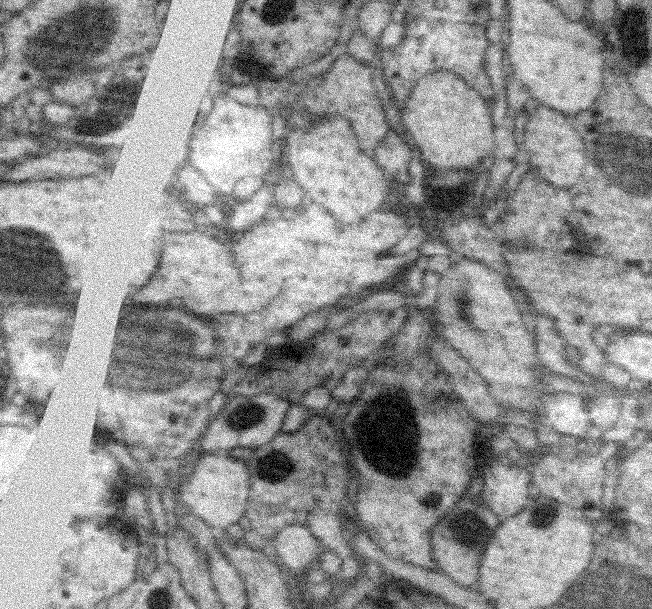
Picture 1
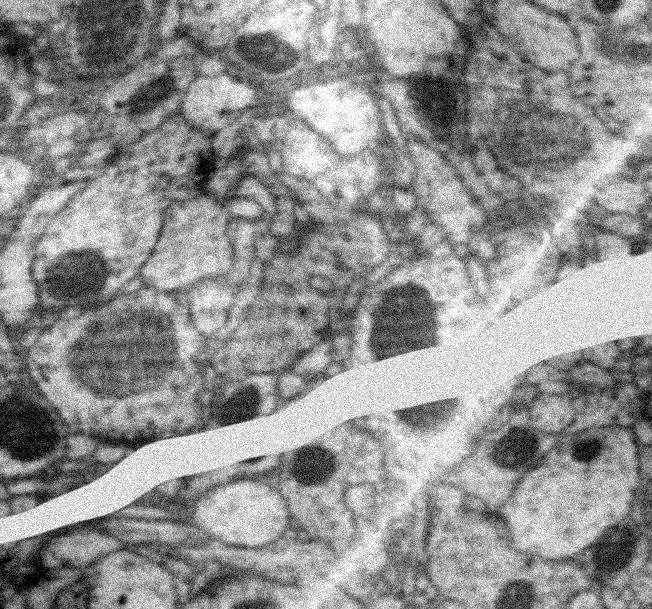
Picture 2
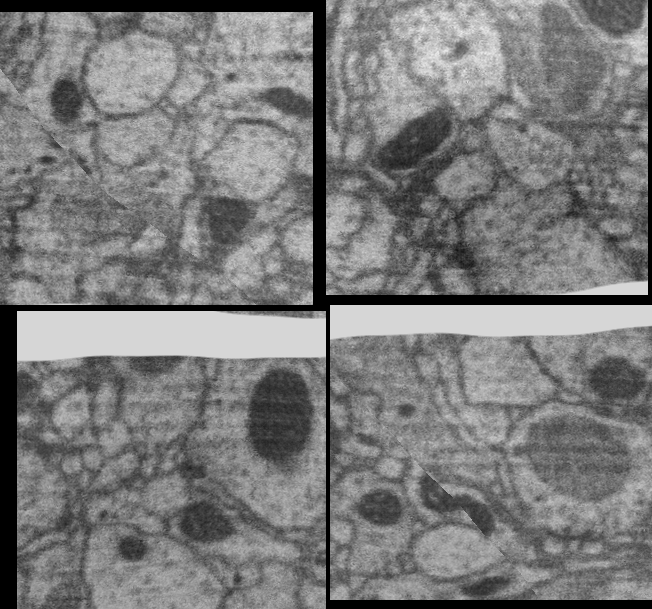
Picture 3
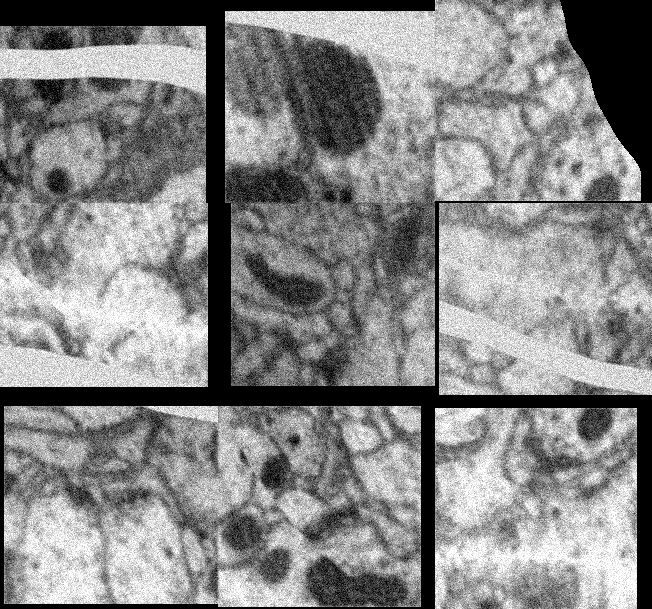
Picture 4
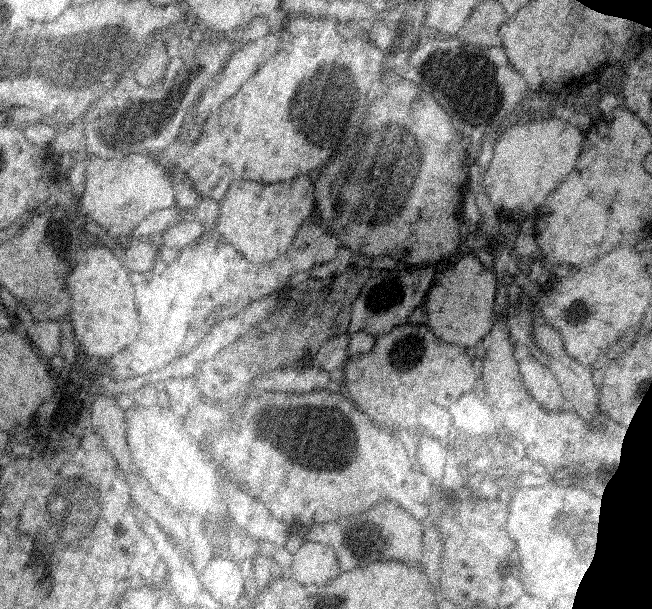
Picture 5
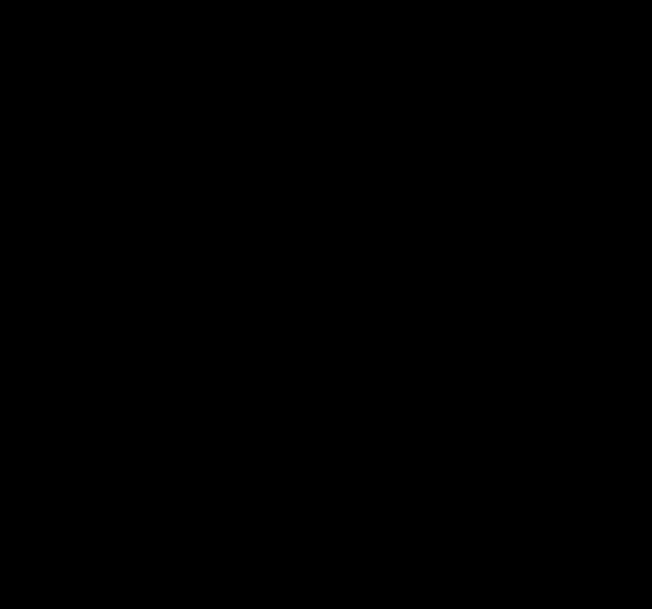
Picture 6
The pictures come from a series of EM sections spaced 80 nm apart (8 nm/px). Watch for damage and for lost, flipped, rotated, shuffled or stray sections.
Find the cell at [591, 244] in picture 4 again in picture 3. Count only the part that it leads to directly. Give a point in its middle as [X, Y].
[375, 505]

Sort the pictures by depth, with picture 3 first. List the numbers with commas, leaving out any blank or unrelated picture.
3, 2, 5, 1, 4

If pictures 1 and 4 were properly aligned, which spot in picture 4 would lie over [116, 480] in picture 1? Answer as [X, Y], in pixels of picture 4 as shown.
[136, 507]

